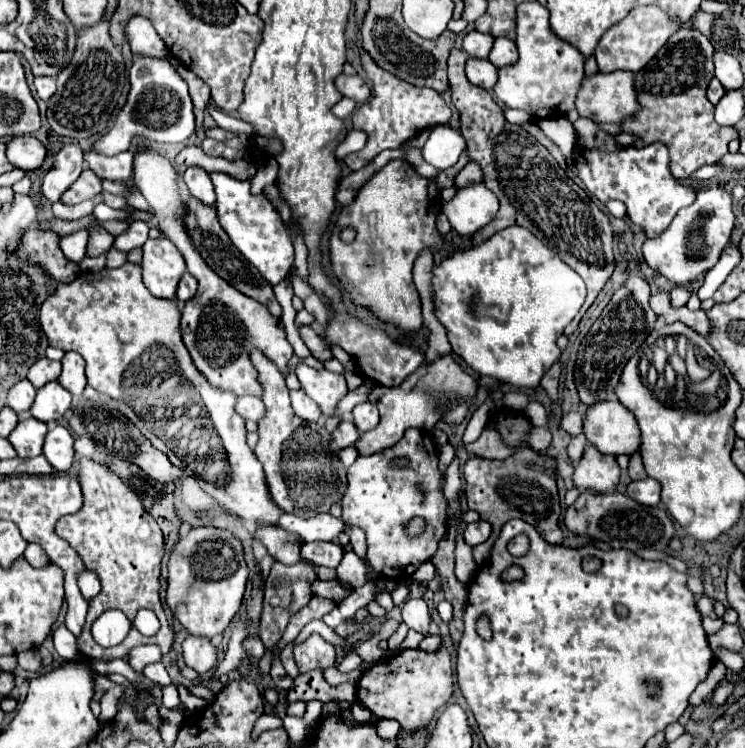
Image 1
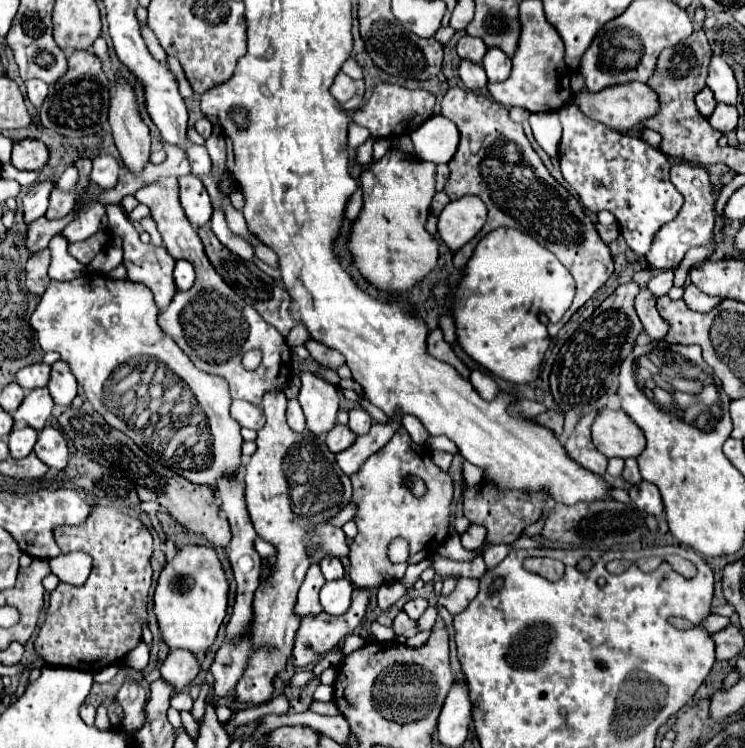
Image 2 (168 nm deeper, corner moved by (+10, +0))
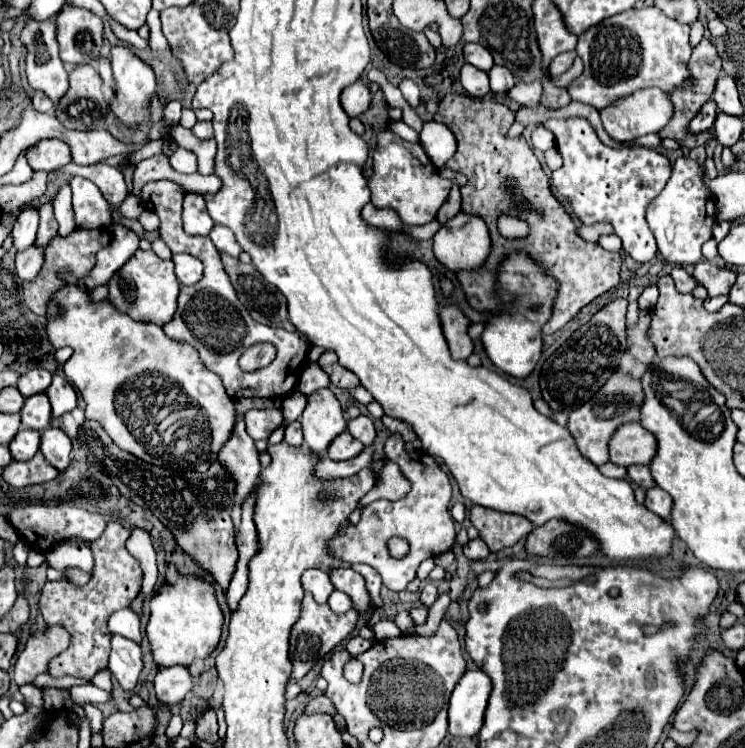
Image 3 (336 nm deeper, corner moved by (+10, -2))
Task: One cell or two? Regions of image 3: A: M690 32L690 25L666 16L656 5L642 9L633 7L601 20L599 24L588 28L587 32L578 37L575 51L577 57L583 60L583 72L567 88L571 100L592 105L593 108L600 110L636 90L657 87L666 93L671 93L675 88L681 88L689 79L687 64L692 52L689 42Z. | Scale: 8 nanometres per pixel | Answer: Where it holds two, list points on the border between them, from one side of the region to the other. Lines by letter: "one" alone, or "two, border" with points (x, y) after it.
A: one

